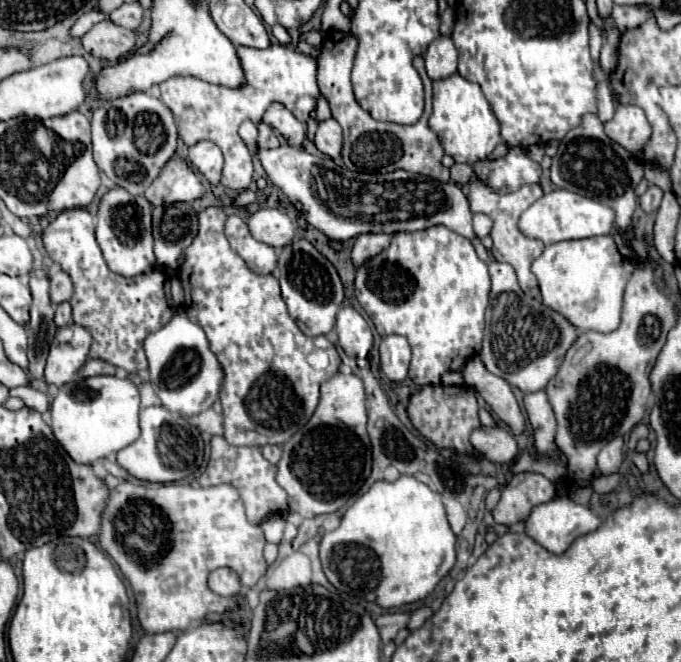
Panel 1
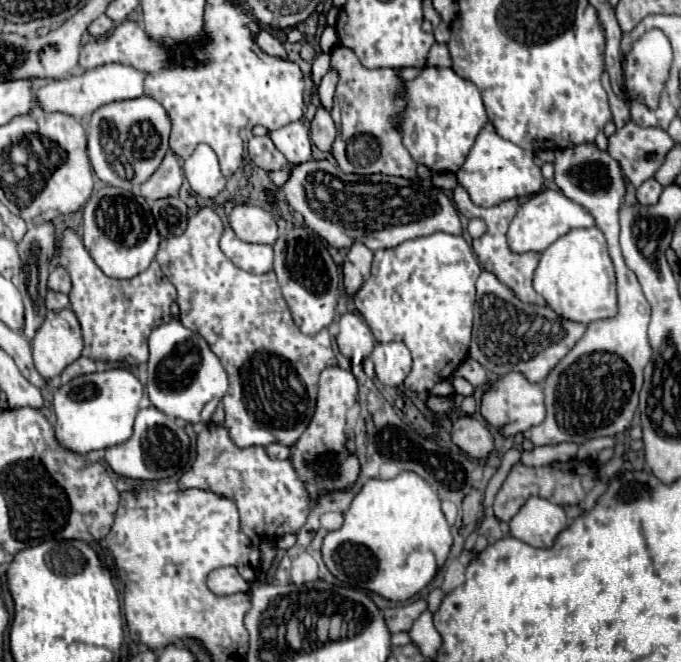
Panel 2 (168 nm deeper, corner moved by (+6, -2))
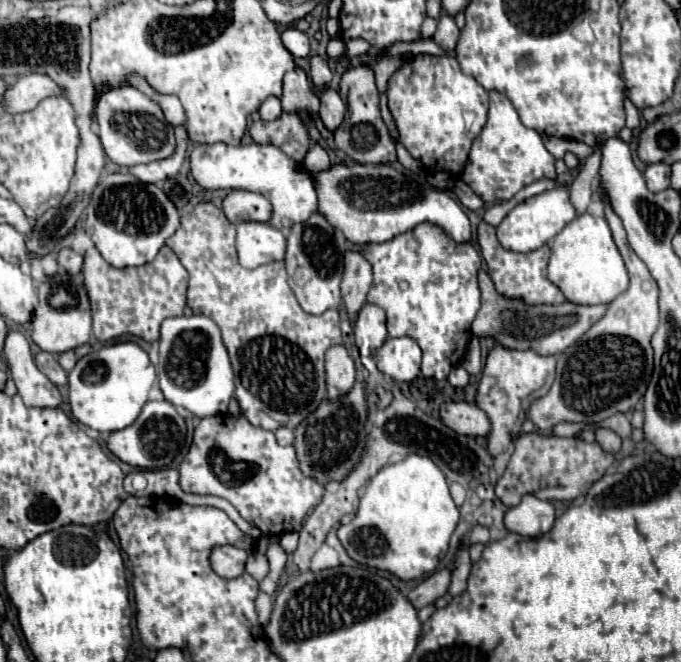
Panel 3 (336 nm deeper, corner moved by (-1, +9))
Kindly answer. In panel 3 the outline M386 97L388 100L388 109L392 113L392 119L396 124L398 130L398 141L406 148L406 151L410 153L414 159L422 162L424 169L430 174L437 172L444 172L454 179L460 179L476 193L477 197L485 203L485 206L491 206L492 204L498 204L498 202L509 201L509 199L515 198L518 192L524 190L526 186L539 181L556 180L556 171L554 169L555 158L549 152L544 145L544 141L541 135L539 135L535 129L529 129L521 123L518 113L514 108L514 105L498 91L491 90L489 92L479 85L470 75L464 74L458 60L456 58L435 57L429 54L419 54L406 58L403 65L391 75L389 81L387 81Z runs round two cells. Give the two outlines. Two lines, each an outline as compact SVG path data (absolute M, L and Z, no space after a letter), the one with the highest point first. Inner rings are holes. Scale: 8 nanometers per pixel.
M419 54L406 58L387 81L388 109L398 130L398 141L430 174L444 172L460 179L476 137L489 113L489 92L464 74L456 58Z
M489 91L489 113L480 135L472 144L468 154L467 163L460 180L464 181L477 197L485 203L485 206L498 204L498 202L509 201L515 198L518 192L524 190L526 186L539 181L556 180L556 171L554 169L555 158L544 145L541 135L535 129L529 129L521 123L514 105L498 91Z

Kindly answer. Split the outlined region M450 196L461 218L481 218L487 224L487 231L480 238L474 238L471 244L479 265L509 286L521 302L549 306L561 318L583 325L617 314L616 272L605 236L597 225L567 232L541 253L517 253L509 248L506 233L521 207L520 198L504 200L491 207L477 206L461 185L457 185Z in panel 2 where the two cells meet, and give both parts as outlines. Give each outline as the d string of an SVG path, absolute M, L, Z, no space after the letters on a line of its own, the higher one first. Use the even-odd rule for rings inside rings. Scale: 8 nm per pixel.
M457 185L450 192L450 196L461 218L465 220L481 218L487 224L487 231L480 238L474 238L471 244L481 269L493 272L494 276L497 276L503 284L513 290L513 293L516 294L521 302L542 307L546 305L546 300L532 286L534 272L537 269L541 253L532 251L524 253L513 252L507 243L506 233L508 232L508 226L513 221L515 214L517 214L518 208L521 207L521 199L518 197L511 198L491 207L477 206L471 200L468 192L466 192L466 188L461 185Z
M597 225L571 230L541 252L532 286L546 300L546 306L572 322L588 325L613 318L618 312L616 272L605 236Z

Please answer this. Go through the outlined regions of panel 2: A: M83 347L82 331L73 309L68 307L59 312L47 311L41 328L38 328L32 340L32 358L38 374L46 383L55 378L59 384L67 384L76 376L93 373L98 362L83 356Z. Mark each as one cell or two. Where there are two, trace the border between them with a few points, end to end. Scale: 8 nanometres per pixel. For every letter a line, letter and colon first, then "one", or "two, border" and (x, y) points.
A: two, border (82, 355), (77, 357), (59, 375), (58, 379)

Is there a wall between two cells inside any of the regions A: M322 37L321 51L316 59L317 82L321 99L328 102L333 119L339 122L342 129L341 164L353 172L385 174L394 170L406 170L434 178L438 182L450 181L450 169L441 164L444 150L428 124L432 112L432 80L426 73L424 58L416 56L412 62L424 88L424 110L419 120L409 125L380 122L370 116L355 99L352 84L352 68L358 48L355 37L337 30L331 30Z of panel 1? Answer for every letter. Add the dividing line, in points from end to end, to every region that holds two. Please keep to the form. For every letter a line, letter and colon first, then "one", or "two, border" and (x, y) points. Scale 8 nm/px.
A: one

